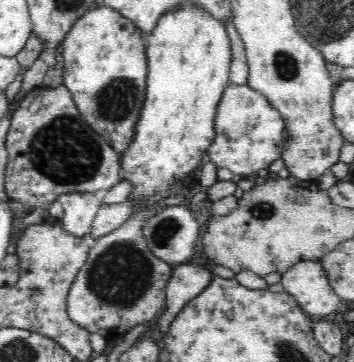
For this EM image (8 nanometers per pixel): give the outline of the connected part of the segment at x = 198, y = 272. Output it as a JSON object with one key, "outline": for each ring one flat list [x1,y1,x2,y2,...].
{"outline":[[191,261,176,264,171,268,170,277,163,287,163,291,165,291,165,312,158,319,162,337,173,317,190,298,198,295,198,292,209,284,213,275,202,265,194,265]]}

